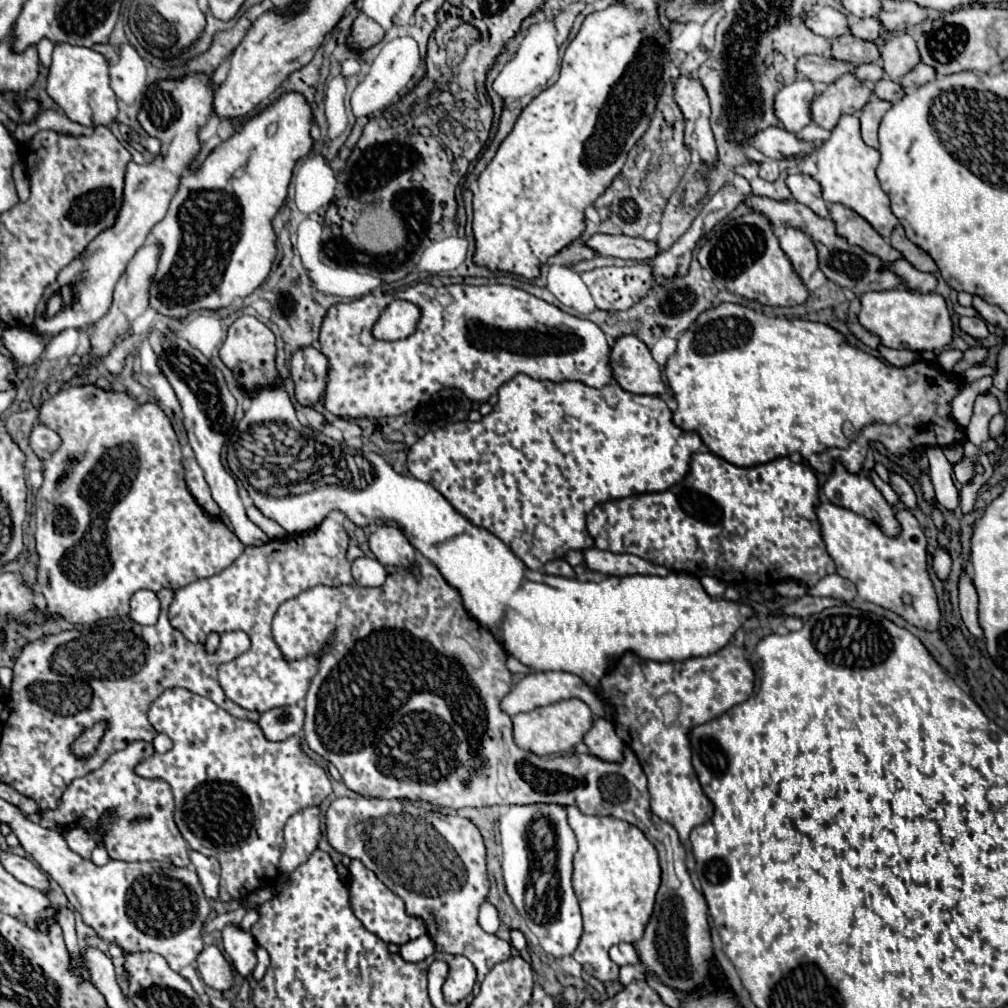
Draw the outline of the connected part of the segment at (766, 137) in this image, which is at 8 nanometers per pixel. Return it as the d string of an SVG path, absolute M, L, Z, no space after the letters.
M768 127L768 129L752 135L746 139L746 145L754 147L760 153L764 153L766 157L774 157L774 159L786 159L786 157L794 157L798 153L814 151L812 143L798 141L794 133L788 133L782 127Z

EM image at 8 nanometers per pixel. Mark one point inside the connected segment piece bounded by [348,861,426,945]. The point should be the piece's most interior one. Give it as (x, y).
(381, 912)

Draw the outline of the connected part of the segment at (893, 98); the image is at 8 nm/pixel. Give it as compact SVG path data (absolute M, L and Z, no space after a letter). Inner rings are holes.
M888 77L880 79L874 83L872 87L872 93L878 97L878 99L884 99L884 101L890 101L890 103L896 103L900 97L902 97L902 87L894 81L890 81Z

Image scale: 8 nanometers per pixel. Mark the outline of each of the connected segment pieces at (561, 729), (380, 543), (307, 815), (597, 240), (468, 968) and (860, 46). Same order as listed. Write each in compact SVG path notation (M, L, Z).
M580 699L558 701L546 707L538 707L530 713L520 713L512 717L514 725L514 741L518 747L532 751L536 755L552 755L552 753L566 753L574 745L578 745L584 733L592 727L592 711Z
M378 525L370 535L370 549L382 565L404 565L412 567L418 575L414 561L414 547L408 543L404 533L398 527Z
M308 807L292 815L284 827L284 847L278 863L282 877L290 875L298 865L306 863L320 839L318 807Z
M592 235L588 239L588 247L598 255L620 257L620 259L652 259L656 255L656 245L652 241L644 241L638 237L626 235Z
M436 953L438 961L446 961L448 963L448 977L446 977L446 985L444 985L444 995L448 1003L458 1003L464 997L468 997L472 993L474 981L476 981L476 969L474 965L462 957L462 955L448 955L448 953Z
M848 33L840 35L840 37L832 37L830 47L832 47L834 59L846 61L852 65L878 63L880 61L880 53L878 53L878 47L874 43L856 39L854 35L848 35Z

